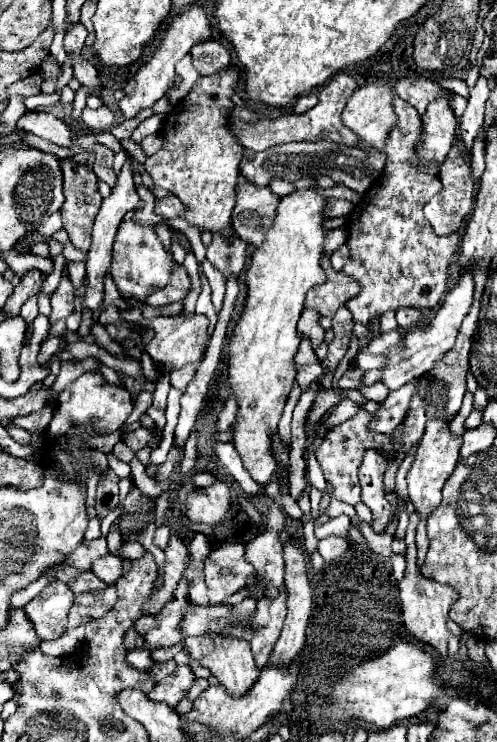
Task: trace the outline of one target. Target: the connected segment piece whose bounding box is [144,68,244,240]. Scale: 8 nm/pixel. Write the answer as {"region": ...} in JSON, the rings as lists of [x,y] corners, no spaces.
{"region":[[[226,68],[218,74],[198,78],[190,94],[166,114],[160,130],[164,146],[144,162],[144,168],[152,176],[154,184],[178,196],[184,204],[184,216],[180,218],[202,232],[220,232],[226,240],[232,240],[234,236],[234,230],[230,228],[230,214],[234,208],[238,164],[244,152],[244,148],[236,142],[236,136],[228,130],[226,114],[226,110],[234,106],[230,96],[234,94],[236,84],[236,68]]]}

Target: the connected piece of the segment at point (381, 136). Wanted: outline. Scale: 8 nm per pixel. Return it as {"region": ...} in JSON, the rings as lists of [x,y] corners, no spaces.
{"region":[[[378,84],[358,88],[342,112],[342,124],[358,136],[362,148],[382,150],[388,132],[396,124],[392,90]]]}

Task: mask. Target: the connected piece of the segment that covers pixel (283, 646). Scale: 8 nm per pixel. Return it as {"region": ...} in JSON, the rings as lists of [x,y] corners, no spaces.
{"region":[[[290,540],[284,546],[284,560],[286,560],[286,568],[284,568],[284,586],[286,586],[286,606],[288,606],[288,614],[284,620],[284,628],[282,634],[274,646],[274,650],[270,652],[270,660],[268,664],[278,664],[280,668],[286,668],[288,664],[294,662],[294,658],[300,654],[302,646],[304,646],[304,632],[308,626],[308,618],[312,612],[312,588],[306,576],[306,564],[304,564],[304,552],[298,548],[296,540]]]}

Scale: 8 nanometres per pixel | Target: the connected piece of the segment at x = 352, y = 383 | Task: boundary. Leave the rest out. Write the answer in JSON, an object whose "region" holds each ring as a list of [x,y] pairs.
{"region":[[[348,366],[344,378],[338,380],[338,386],[340,386],[340,388],[360,388],[360,386],[362,386],[362,384],[360,384],[360,376],[362,376],[362,372],[360,372],[358,368]]]}

